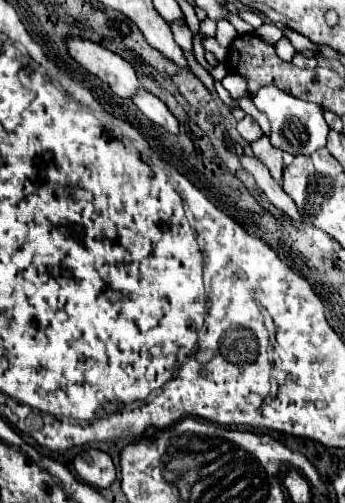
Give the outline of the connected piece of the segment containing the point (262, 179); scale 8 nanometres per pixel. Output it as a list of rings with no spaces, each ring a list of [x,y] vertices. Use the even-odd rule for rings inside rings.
[[[242,156],[240,162],[242,162],[242,166],[254,176],[258,188],[268,196],[268,200],[270,200],[278,210],[282,210],[290,220],[302,222],[302,216],[300,216],[300,212],[298,212],[294,200],[292,200],[292,198],[282,190],[282,186],[270,176],[268,168],[266,168],[262,162],[258,162],[256,158],[248,158],[248,156]]]

